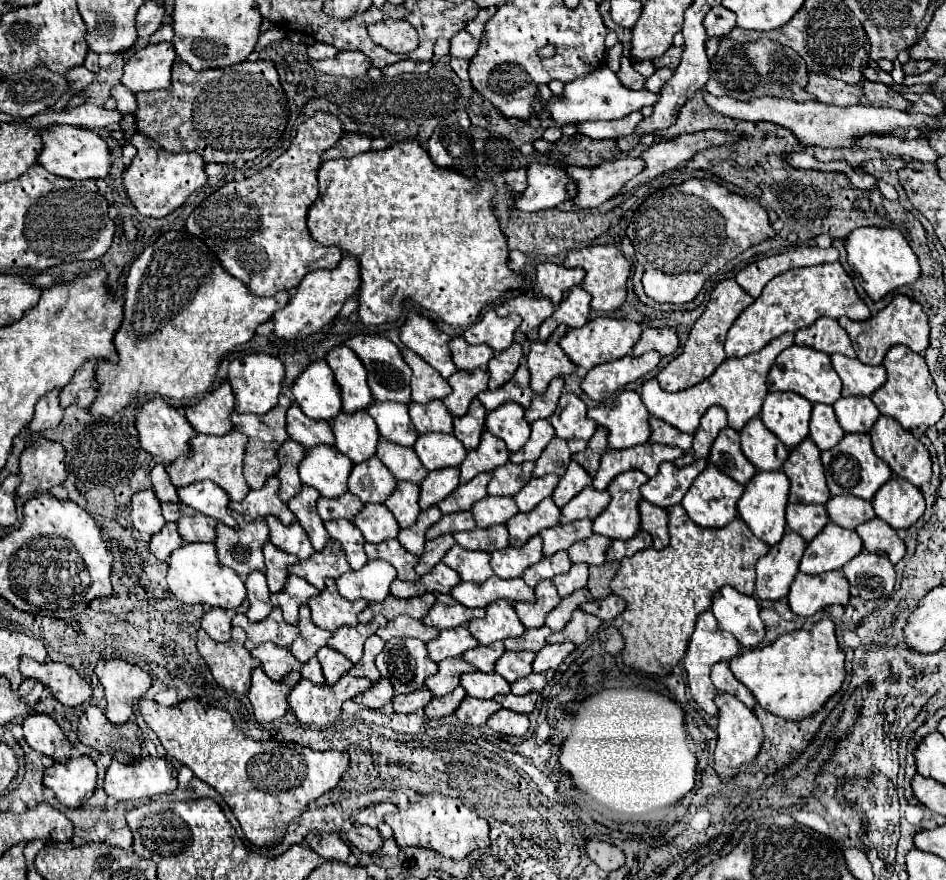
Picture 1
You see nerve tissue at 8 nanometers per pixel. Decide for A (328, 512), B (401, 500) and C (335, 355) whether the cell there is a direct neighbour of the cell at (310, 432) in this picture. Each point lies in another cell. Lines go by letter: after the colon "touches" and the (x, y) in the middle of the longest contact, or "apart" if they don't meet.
A: apart
B: apart
C: apart

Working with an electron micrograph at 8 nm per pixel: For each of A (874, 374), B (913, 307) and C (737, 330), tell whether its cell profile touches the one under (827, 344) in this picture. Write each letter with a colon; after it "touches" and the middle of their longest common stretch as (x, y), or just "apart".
A: touches (843, 355)
B: touches (849, 338)
C: touches (817, 319)

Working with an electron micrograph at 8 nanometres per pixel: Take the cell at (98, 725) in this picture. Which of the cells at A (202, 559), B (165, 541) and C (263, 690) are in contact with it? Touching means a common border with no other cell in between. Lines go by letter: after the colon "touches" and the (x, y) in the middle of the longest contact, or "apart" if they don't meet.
A: apart
B: apart
C: apart

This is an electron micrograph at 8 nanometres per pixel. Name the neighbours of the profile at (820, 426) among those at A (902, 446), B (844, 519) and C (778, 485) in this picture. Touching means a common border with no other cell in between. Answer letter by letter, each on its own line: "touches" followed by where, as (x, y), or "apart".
A: apart
B: apart
C: apart

